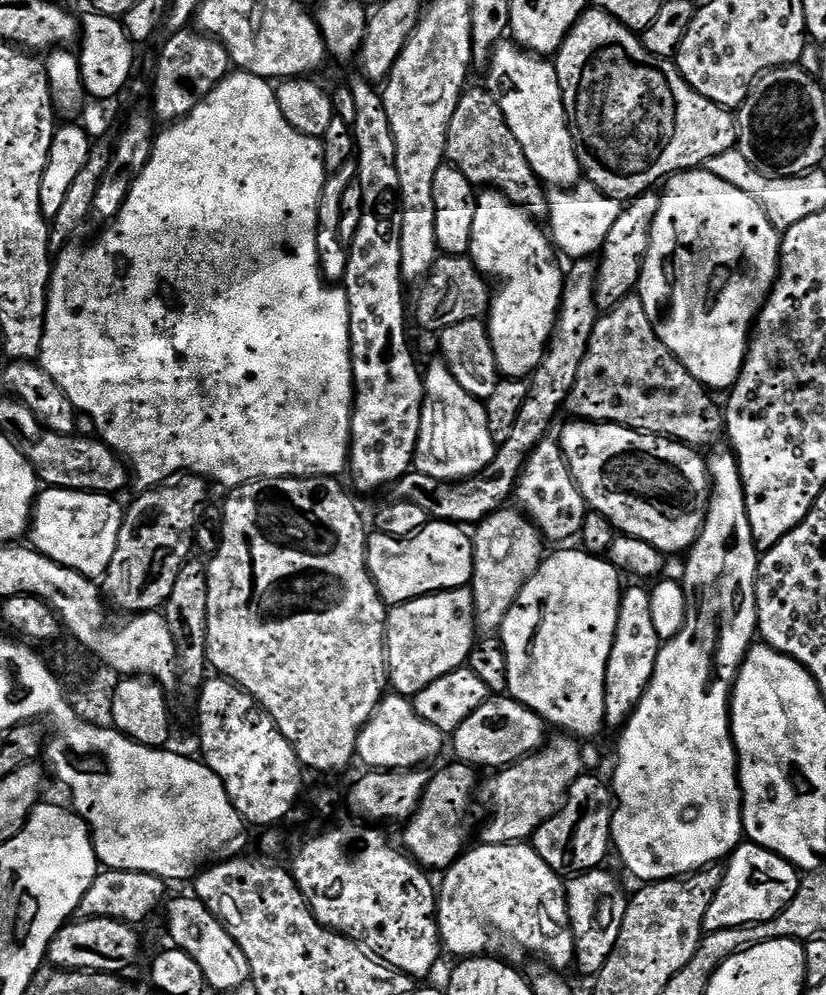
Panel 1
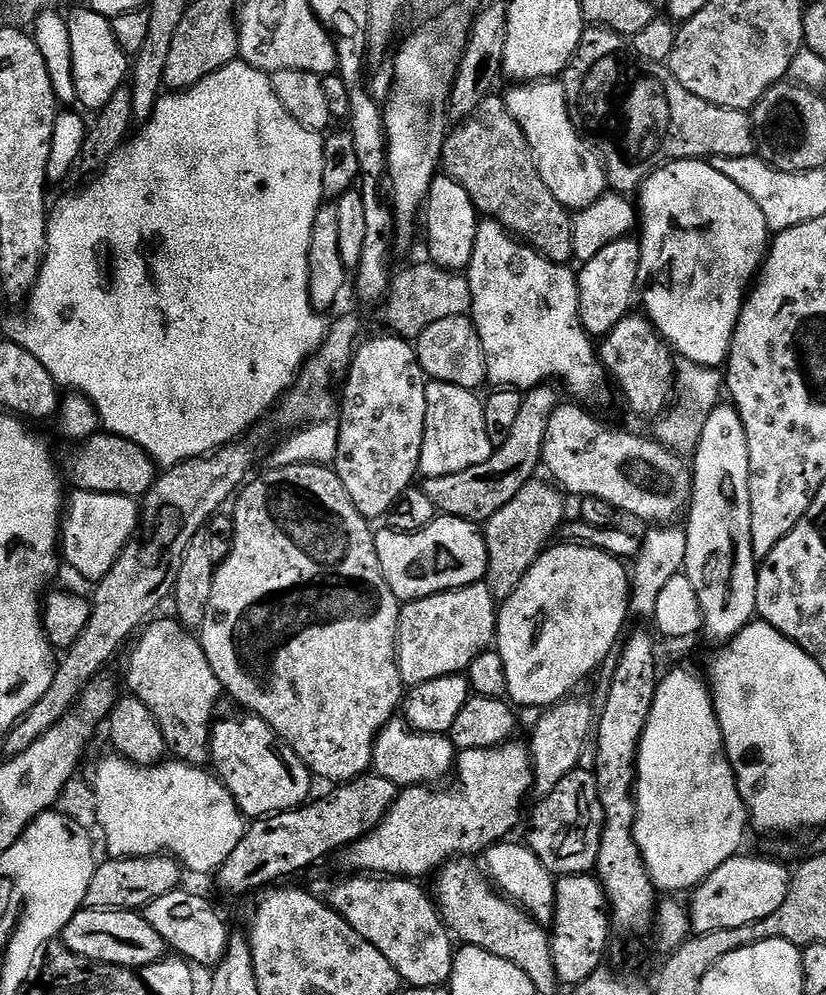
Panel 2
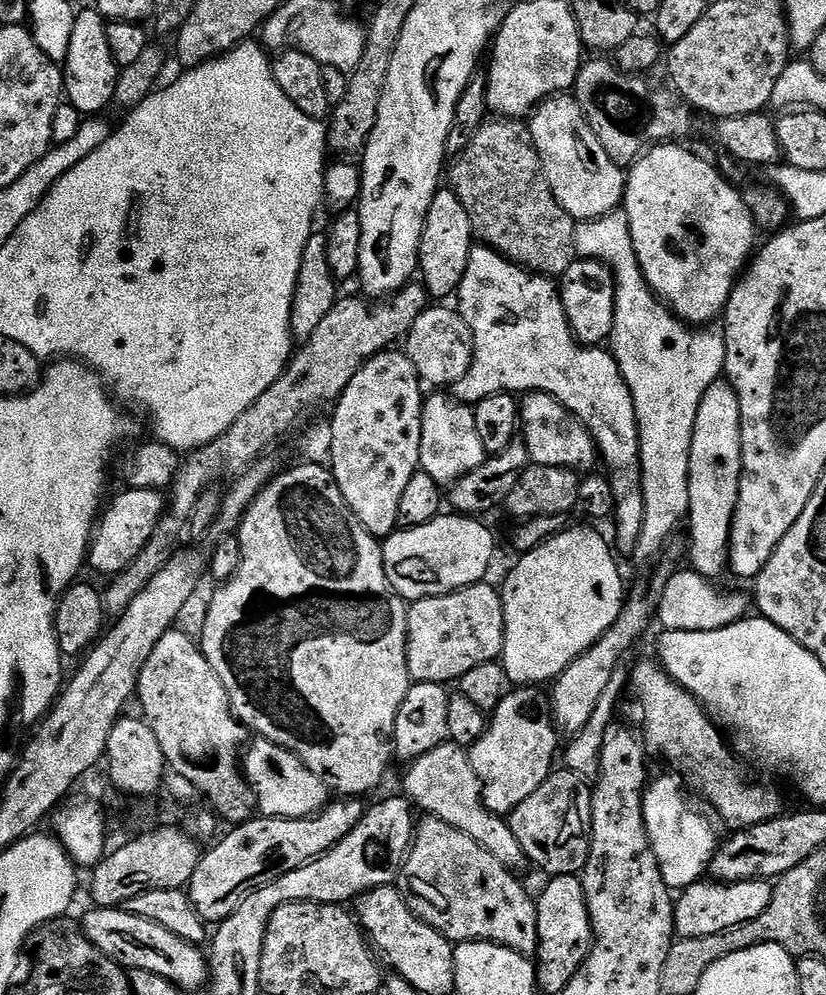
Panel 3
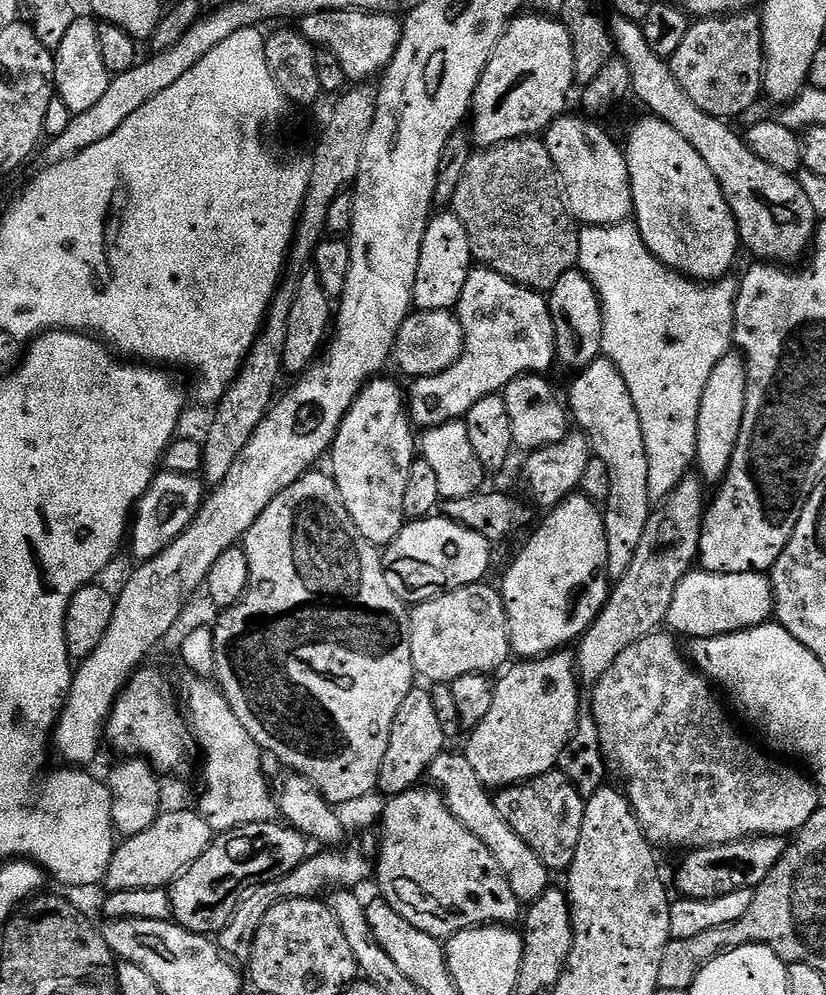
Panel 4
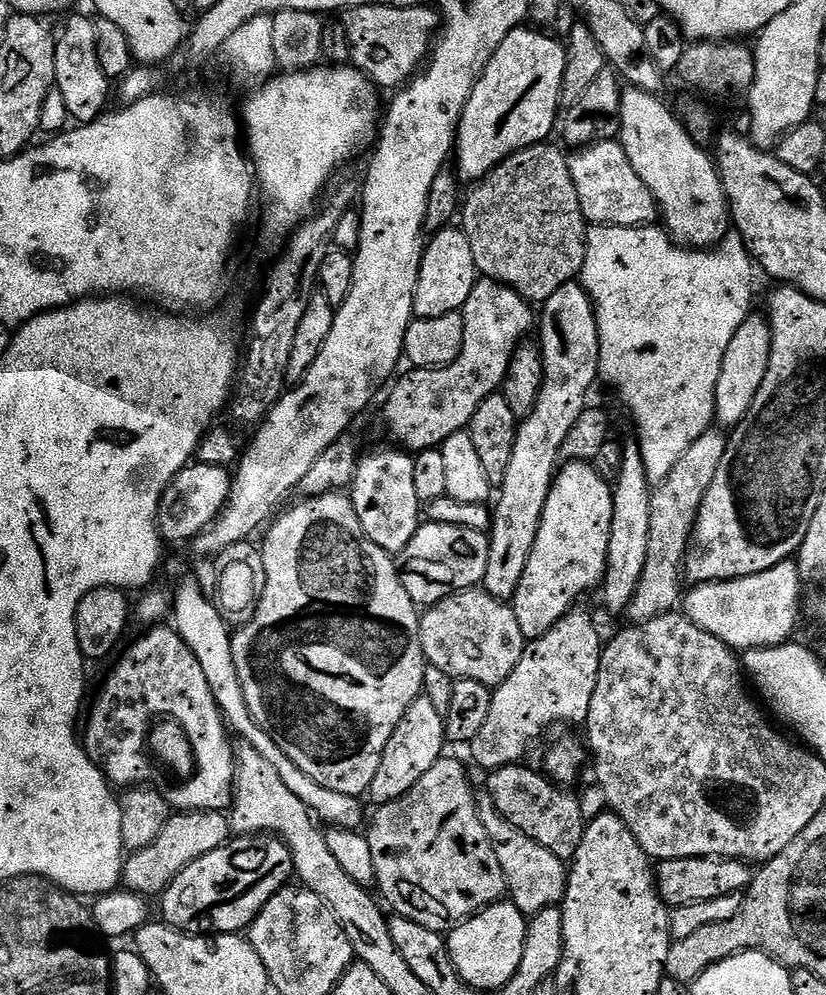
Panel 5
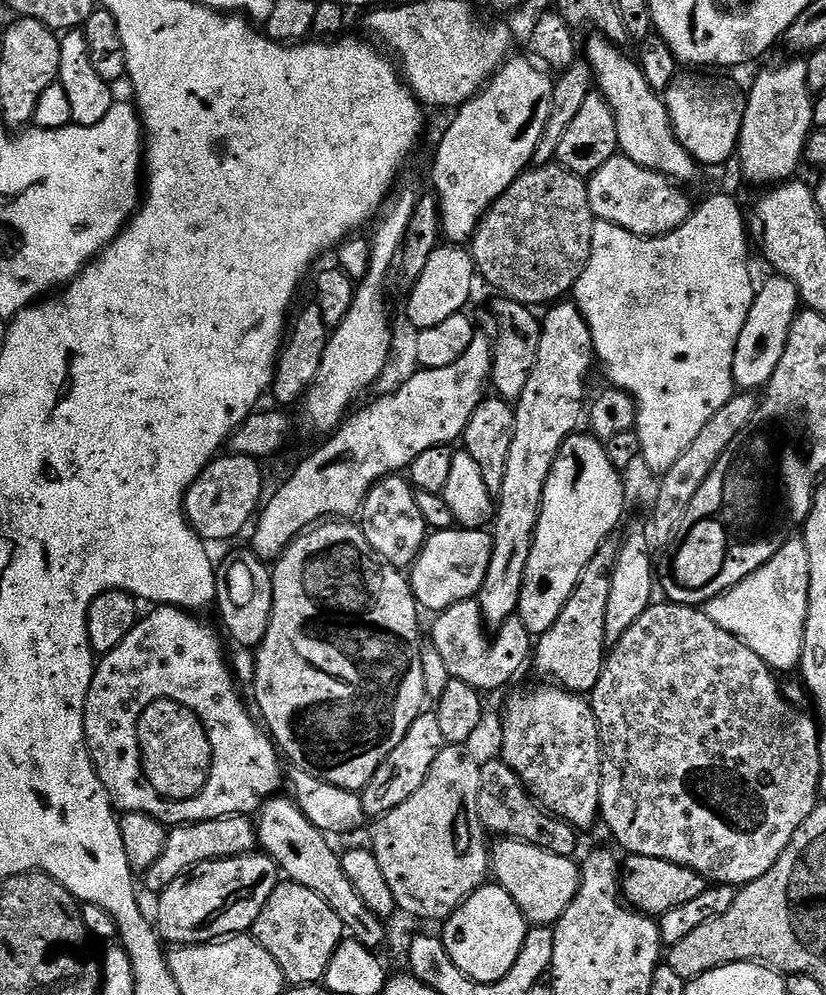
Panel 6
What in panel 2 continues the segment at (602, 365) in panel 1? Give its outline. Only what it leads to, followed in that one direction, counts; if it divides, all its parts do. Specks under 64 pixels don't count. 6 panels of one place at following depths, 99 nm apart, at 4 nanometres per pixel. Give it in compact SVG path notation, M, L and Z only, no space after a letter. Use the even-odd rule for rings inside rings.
M629 314L622 318L622 322L618 322L618 326L614 326L614 330L610 330L610 334L603 337L598 355L611 383L613 380L617 390L624 395L629 410L640 416L656 418L661 415L660 410L667 404L668 398L674 394L677 365L672 364L673 353L664 337L652 325L652 321L647 315L636 315Z

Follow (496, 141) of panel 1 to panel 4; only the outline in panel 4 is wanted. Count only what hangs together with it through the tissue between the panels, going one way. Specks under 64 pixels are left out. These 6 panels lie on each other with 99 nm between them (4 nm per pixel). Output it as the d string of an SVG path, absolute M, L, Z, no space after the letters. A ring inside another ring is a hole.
M543 139L511 140L494 148L473 151L450 208L462 226L466 226L473 261L533 292L551 292L562 274L579 265L580 228L576 217L568 211L568 202L560 187L560 175Z

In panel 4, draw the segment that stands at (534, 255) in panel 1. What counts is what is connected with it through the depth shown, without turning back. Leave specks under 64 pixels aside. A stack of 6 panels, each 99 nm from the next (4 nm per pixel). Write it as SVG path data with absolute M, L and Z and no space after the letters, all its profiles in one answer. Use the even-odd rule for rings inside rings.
M483 266L473 267L466 280L466 290L454 309L455 315L460 317L460 324L464 327L464 352L455 364L451 364L444 372L437 376L421 376L410 388L410 395L406 403L410 409L410 416L421 429L437 428L449 422L459 421L467 417L468 411L482 398L503 393L510 382L520 376L529 374L551 373L552 364L557 363L556 339L554 338L554 322L548 309L547 299L541 293L524 288L521 284L508 280L502 274ZM607 358L595 360L594 363L579 373L580 376L572 384L568 396L566 392L566 404L570 409L571 419L574 421L575 427L588 437L592 444L592 450L595 456L602 458L602 462L606 462L606 470L610 470L610 498L607 504L603 505L604 513L604 529L606 530L606 554L608 555L608 575L612 578L621 578L627 575L634 556L638 554L639 543L642 542L642 534L646 534L646 526L648 519L652 517L654 511L654 502L650 498L650 462L646 458L646 442L642 438L642 422L638 418L638 406L634 406L634 398L630 398L630 386L626 386L626 378L622 378L622 374L618 370L618 366L614 366L614 362L610 362Z

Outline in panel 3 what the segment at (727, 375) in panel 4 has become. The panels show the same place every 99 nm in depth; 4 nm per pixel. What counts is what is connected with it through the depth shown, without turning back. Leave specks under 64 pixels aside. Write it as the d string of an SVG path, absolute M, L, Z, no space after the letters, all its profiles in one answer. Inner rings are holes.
M727 379L713 382L702 396L690 446L690 506L686 529L692 535L691 567L701 576L717 578L728 568L728 539L738 506L742 478L742 422L738 394Z

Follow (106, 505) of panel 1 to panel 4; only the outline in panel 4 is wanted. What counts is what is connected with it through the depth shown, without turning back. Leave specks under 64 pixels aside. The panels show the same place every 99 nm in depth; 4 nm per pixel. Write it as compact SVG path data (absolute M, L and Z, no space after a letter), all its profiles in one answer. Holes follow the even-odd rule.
M164 470L152 479L152 485L136 505L130 521L130 548L132 544L132 556L136 562L152 560L169 548L194 523L205 499L205 485L196 476Z

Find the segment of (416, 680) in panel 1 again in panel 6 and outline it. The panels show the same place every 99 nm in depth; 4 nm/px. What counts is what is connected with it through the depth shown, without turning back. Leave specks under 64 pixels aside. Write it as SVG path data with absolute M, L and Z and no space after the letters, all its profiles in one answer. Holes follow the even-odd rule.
M463 600L454 606L450 606L445 612L439 613L432 624L431 647L442 654L442 662L446 662L446 670L449 677L461 680L467 684L476 684L479 687L504 688L524 667L529 667L534 656L534 634L526 626L526 622L519 615L512 616L500 628L495 629L496 641L484 652L484 661L480 664L480 680L474 674L474 660L480 656L482 634L486 629L484 619L480 613L480 604L471 600Z

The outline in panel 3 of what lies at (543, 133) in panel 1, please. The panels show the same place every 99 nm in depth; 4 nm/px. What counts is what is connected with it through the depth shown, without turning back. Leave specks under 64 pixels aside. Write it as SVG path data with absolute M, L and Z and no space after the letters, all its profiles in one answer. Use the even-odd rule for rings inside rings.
M557 94L545 100L532 113L528 125L539 152L540 167L554 198L558 198L562 210L566 210L573 220L596 220L623 205L625 169L613 162L606 150L602 150L602 142L598 142L598 134L590 130L590 122L586 122L575 95Z

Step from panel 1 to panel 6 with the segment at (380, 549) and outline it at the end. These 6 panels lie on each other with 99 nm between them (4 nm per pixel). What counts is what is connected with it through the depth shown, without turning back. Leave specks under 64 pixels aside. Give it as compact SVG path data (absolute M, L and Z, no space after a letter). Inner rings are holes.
M459 526L444 532L433 531L410 569L410 583L417 605L439 614L458 602L473 599L486 578L491 557L492 538L487 531Z

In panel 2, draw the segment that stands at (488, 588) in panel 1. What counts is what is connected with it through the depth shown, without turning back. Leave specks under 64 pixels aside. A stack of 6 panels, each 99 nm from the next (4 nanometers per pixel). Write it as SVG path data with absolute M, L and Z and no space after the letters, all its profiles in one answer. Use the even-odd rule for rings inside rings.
M537 478L522 486L522 490L518 490L518 494L514 494L514 498L510 498L510 502L506 502L506 506L502 506L502 510L498 510L498 514L483 525L488 551L486 583L497 601L502 602L514 594L526 570L530 570L545 548L557 539L560 525L565 523L565 493L555 483L543 479Z

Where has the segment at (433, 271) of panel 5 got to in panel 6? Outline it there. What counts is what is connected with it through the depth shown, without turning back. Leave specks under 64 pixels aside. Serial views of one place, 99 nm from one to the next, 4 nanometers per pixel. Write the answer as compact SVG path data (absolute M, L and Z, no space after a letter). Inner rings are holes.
M450 243L437 246L422 269L422 278L418 278L418 282L407 293L408 320L413 324L413 329L438 326L446 322L446 318L454 318L454 314L464 312L472 296L472 283L477 283L477 280L476 264L467 247Z

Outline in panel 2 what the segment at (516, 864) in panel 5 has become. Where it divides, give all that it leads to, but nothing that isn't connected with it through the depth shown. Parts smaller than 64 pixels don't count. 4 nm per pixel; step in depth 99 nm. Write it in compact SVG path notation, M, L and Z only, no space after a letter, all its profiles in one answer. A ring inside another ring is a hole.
M393 718L378 734L376 745L372 751L372 768L375 775L386 778L398 786L420 786L425 782L436 782L432 780L440 780L443 776L451 777L456 767L457 755L458 749L447 735L439 736L429 732L413 732L403 719Z

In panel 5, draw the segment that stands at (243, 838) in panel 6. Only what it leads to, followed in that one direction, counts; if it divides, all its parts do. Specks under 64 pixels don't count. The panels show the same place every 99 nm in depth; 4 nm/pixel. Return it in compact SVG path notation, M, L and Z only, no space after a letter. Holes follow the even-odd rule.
M185 812L173 815L154 843L131 853L125 859L123 887L145 898L159 897L186 866L210 854L210 850L218 850L229 839L230 820L224 812Z

